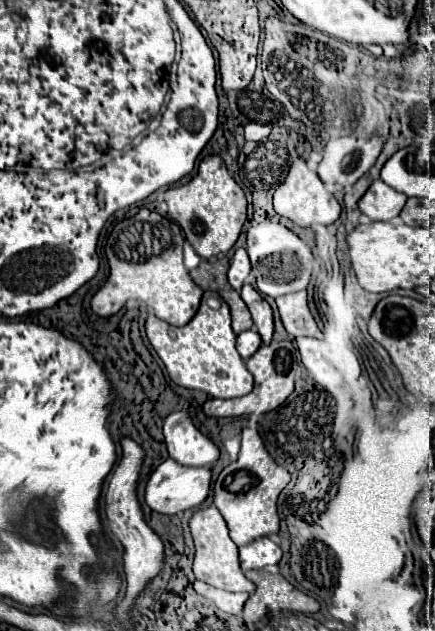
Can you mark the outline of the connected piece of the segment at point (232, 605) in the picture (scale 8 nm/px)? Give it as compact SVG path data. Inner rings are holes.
M199 580L193 582L193 588L195 588L199 594L207 596L209 600L213 600L215 606L217 606L219 610L229 612L229 614L241 614L243 604L245 604L245 600L249 598L247 594L231 594L231 592L223 592L223 590L217 590L217 588L205 586L205 584L199 582Z

